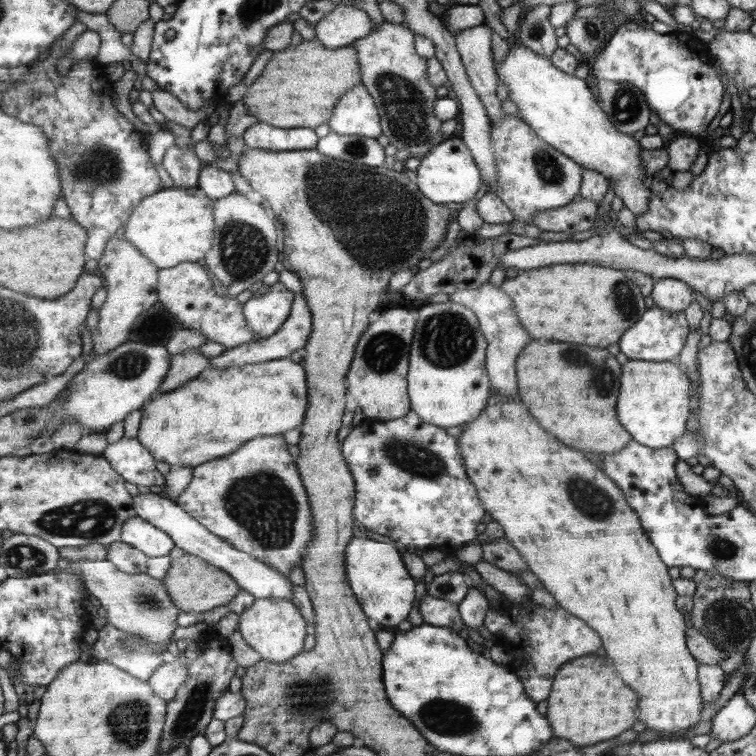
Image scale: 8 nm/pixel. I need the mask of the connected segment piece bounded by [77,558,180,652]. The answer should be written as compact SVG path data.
M80 559L77 561L82 578L85 578L86 590L90 591L101 604L101 615L114 628L140 640L158 645L167 650L172 630L176 630L176 616L180 609L170 598L165 583L144 574L126 574L110 559Z

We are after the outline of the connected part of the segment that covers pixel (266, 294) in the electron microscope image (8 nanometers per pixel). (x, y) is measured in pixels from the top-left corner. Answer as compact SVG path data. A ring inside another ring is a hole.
M278 281L262 287L245 304L247 323L255 334L255 340L268 338L289 318L294 305L295 293Z

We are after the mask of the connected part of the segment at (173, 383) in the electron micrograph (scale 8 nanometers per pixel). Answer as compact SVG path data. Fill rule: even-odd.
M197 349L173 355L170 370L166 373L165 381L158 388L157 394L170 393L170 391L182 387L210 367L212 367L212 363L208 356L202 355Z

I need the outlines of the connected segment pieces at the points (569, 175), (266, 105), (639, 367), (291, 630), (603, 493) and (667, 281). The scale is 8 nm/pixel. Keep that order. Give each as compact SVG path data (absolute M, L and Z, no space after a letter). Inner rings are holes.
M514 115L505 116L491 122L491 137L499 172L495 193L510 208L516 220L532 224L535 212L566 206L581 192L584 168L550 146L529 123Z
M315 38L274 52L274 57L268 61L242 100L260 122L289 129L315 129L327 124L339 100L361 84L362 80L363 74L354 47L328 49Z
M628 360L622 366L622 396L618 396L617 418L630 430L634 441L654 449L672 447L686 434L691 410L690 380L673 361Z
M283 598L256 599L250 608L239 614L237 630L262 659L276 664L290 661L304 652L304 640L309 634L308 622L301 610L292 600Z
M492 390L485 409L480 418L464 424L464 432L458 436L457 442L460 444L460 453L465 461L466 472L480 499L485 503L489 519L501 524L505 537L521 551L524 558L528 558L529 568L527 570L538 577L548 592L554 596L558 605L565 611L569 611L570 614L578 614L578 618L586 618L589 626L593 630L598 630L598 634L602 634L602 638L606 638L606 656L610 656L614 666L618 666L618 670L622 670L622 678L626 678L626 682L630 682L630 686L634 686L634 690L638 690L638 694L642 694L642 722L648 728L660 732L658 737L660 739L683 739L681 738L682 732L698 722L703 709L703 698L700 698L700 686L698 686L699 680L696 680L696 670L699 669L699 666L698 662L692 658L693 653L686 650L686 618L676 610L674 600L678 598L678 594L676 594L677 590L672 588L672 578L668 574L668 566L662 562L657 548L645 533L637 512L628 504L624 492L618 488L614 479L605 473L605 470L592 463L582 452L568 448L558 438L554 438L552 434L542 430L540 424L530 416L526 406L522 404L520 396L506 398Z
M661 278L653 284L654 304L669 311L685 311L691 305L693 288L675 278Z

